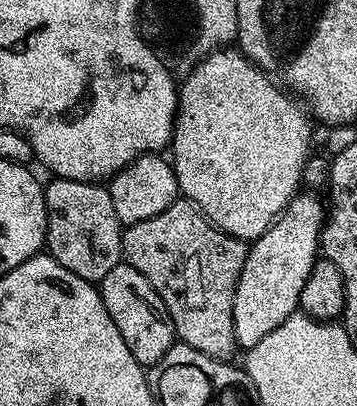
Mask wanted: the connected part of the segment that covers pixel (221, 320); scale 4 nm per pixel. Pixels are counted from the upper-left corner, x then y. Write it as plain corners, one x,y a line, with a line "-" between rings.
185,199
173,201
171,205
164,207
164,211
160,211
160,215
152,215
152,219
125,226
122,231
125,264
136,267
136,271
140,271
140,275
144,275
148,283
152,283
156,295
164,299
164,307
168,307
177,340
217,361
230,361
238,349
232,323
232,303
247,248
247,242
216,228
193,201

